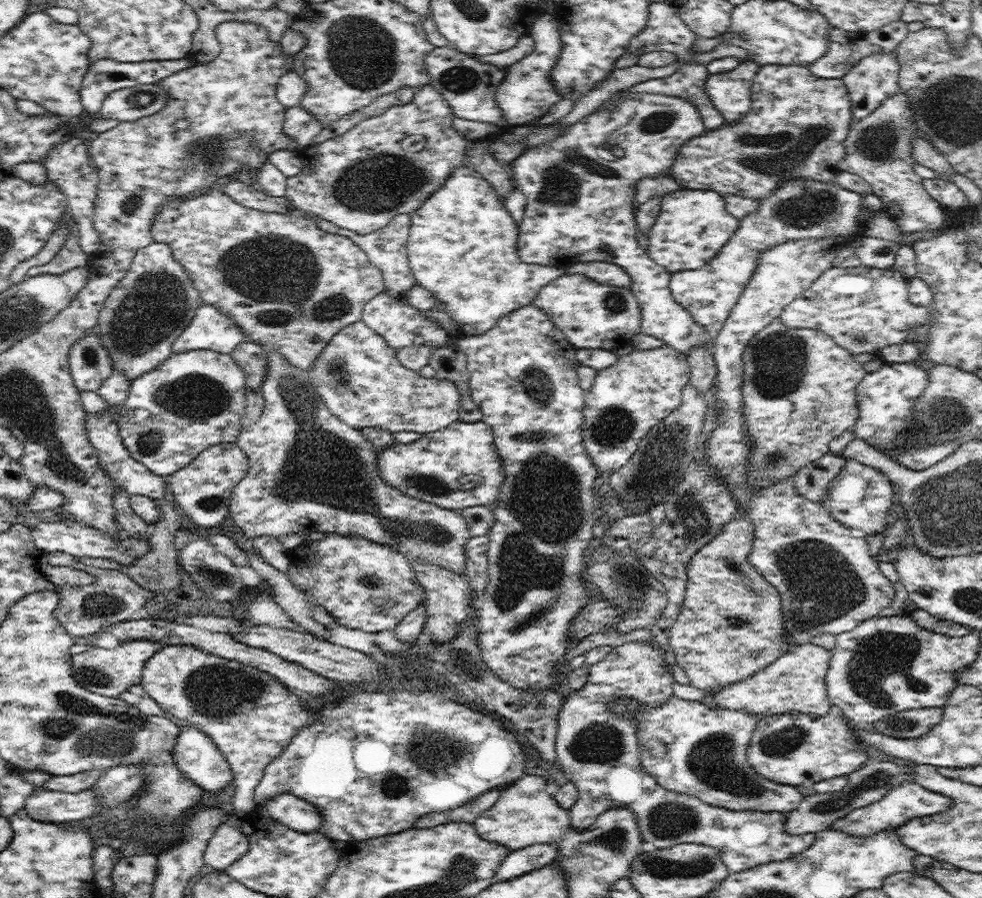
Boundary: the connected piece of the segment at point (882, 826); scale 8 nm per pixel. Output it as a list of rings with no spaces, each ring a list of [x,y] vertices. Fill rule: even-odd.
[[[904,780],[898,786],[891,788],[878,802],[873,802],[862,808],[855,808],[846,816],[835,820],[830,829],[841,830],[850,836],[867,837],[886,829],[896,830],[911,818],[930,817],[951,808],[952,800],[943,794],[926,790],[921,784]]]

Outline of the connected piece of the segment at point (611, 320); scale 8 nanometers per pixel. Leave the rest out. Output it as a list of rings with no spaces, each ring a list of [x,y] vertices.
[[[565,274],[549,282],[538,294],[536,307],[546,313],[556,328],[578,348],[615,351],[630,344],[631,338],[641,332],[641,309],[630,288],[599,283],[582,274]]]

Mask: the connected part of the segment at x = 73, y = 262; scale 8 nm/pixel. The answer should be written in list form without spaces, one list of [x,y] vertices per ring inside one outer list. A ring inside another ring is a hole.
[[[68,211],[61,215],[58,225],[69,228],[66,243],[54,257],[54,261],[38,267],[36,272],[41,275],[62,275],[74,268],[87,267],[90,264],[90,256],[82,251],[79,244],[80,230],[77,222]]]

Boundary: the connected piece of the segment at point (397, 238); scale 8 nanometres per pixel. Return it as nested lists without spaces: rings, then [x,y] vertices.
[[[310,213],[309,217],[315,221],[318,228],[328,233],[346,236],[359,248],[362,248],[362,251],[368,256],[368,261],[370,261],[375,268],[378,268],[379,272],[382,272],[382,276],[385,280],[385,290],[390,297],[400,297],[406,294],[410,288],[412,288],[412,285],[416,283],[407,258],[407,240],[409,238],[409,228],[411,225],[411,216],[409,214],[393,216],[393,219],[390,220],[383,229],[378,229],[378,231],[364,236],[346,231],[345,228],[340,228],[329,220],[323,219],[321,216]]]

